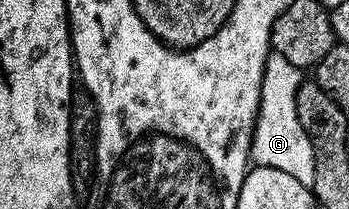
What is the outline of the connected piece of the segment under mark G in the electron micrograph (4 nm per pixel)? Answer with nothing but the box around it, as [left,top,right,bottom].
[249,56,315,187]

